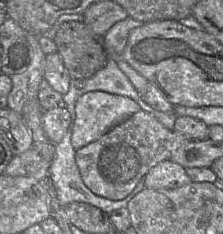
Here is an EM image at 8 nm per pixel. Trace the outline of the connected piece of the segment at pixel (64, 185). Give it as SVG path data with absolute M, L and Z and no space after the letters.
M69 123L62 140L55 145L48 178L51 181L60 206L73 202L83 202L101 209L107 214L127 206L138 192L145 188L141 180L133 191L123 200L113 201L93 194L83 183L75 161L76 150L71 144L73 127Z

